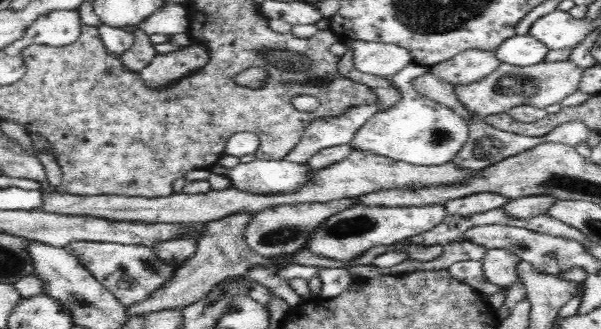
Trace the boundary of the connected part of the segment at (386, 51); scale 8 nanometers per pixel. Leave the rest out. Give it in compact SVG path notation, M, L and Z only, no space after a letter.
M343 39L354 51L354 67L362 73L389 78L413 63L408 49L392 43Z

